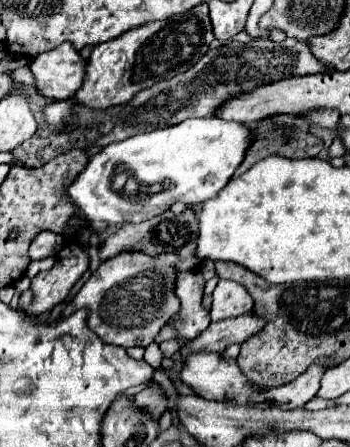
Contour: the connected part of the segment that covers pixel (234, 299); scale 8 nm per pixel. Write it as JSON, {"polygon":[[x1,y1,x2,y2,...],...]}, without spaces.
{"polygon":[[219,279,213,291,213,305,211,305,211,321,221,321,229,317,247,315,253,311,251,295,235,281]]}

